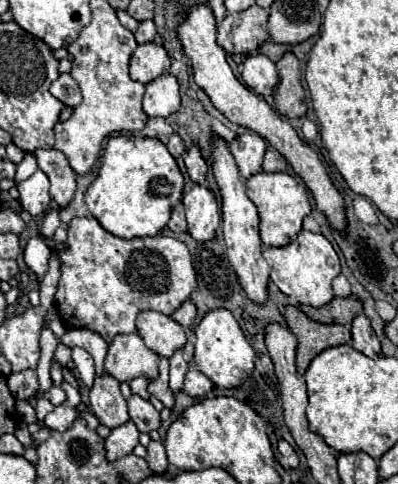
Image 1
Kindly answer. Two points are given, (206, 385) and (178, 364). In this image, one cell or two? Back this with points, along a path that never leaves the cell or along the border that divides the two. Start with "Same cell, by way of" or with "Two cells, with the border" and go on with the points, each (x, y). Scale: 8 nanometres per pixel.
Two cells, with the border (182, 391), (184, 378), (190, 366)

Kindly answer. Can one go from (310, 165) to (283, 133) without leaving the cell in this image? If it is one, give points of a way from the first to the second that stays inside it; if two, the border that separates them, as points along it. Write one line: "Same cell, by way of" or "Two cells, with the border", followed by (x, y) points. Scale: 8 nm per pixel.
Same cell, by way of (293, 156)

